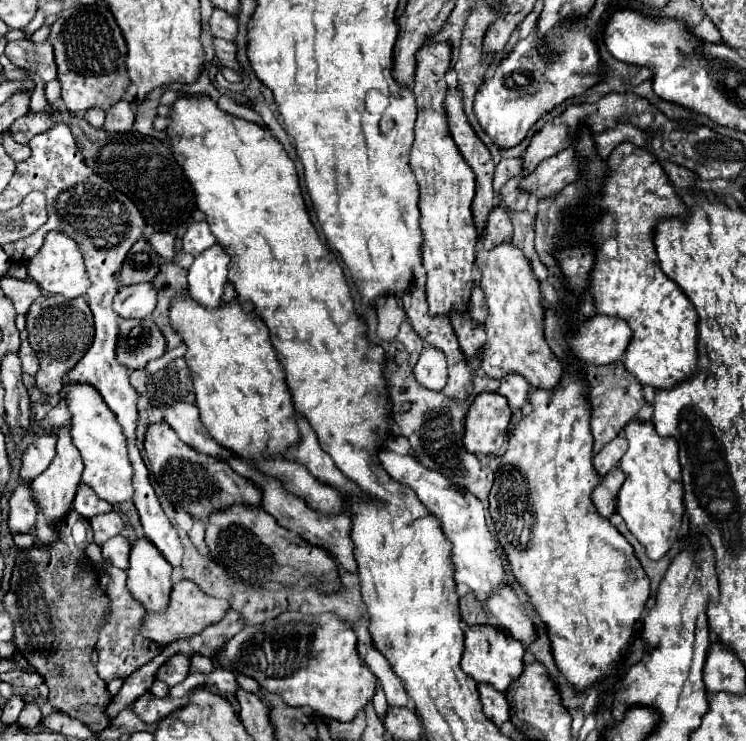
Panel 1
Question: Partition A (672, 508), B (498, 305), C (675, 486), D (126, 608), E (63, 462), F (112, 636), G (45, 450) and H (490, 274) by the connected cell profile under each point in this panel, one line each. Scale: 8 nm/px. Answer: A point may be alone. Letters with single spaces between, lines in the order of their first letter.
A C
B H
D F
E
G

